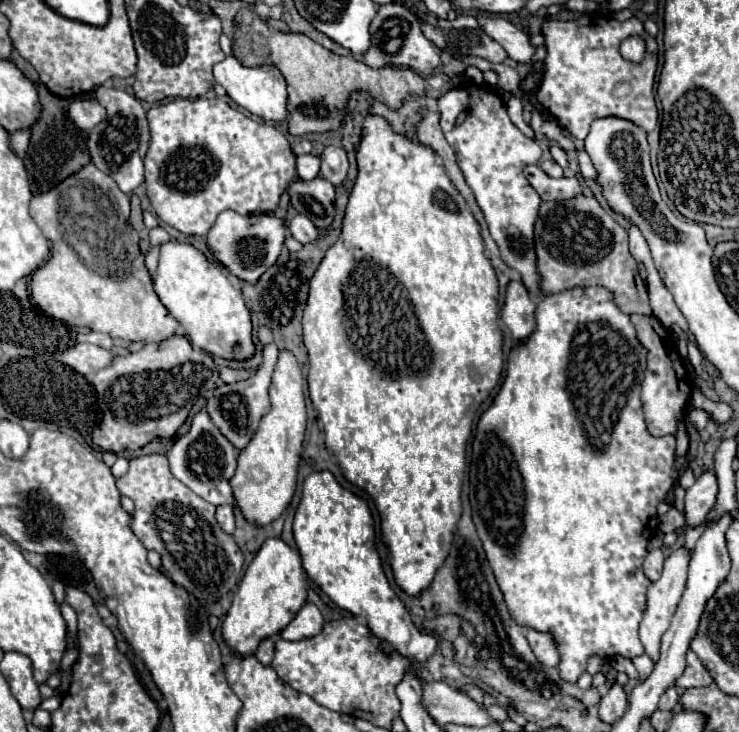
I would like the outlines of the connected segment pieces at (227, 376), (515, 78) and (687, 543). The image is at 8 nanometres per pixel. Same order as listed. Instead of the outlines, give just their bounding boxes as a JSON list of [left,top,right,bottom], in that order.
[[219,367,249,383],[461,57,521,93],[683,523,705,551]]

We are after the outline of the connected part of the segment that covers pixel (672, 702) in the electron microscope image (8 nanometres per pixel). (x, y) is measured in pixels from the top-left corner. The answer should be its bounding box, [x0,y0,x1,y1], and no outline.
[659,687,679,711]

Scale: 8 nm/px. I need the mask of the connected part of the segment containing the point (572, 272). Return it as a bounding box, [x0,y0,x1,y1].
[535,193,651,315]

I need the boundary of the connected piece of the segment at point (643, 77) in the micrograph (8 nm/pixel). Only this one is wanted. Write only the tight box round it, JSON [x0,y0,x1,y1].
[535,15,659,139]

